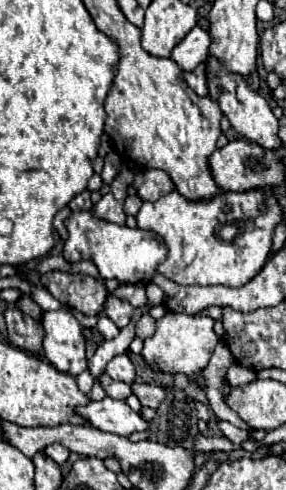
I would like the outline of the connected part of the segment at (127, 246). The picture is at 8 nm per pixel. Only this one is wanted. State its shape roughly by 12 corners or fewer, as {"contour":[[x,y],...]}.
{"contour":[[67,220],[65,260],[95,262],[105,280],[149,284],[167,258],[159,234]]}

